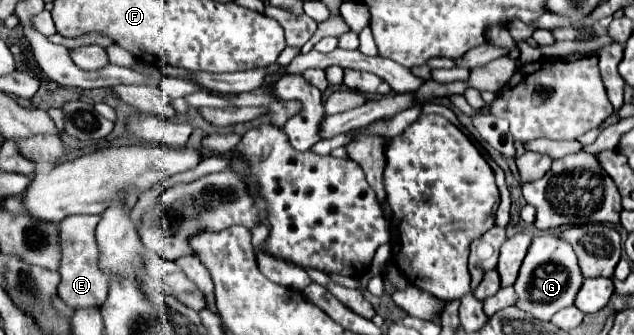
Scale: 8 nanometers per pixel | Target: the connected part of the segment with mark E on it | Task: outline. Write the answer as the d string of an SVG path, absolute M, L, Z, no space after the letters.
M71 215L61 221L61 283L59 283L59 297L71 309L85 309L85 307L101 307L107 299L109 291L109 277L99 269L99 247L95 241L95 227L99 223L99 215Z

